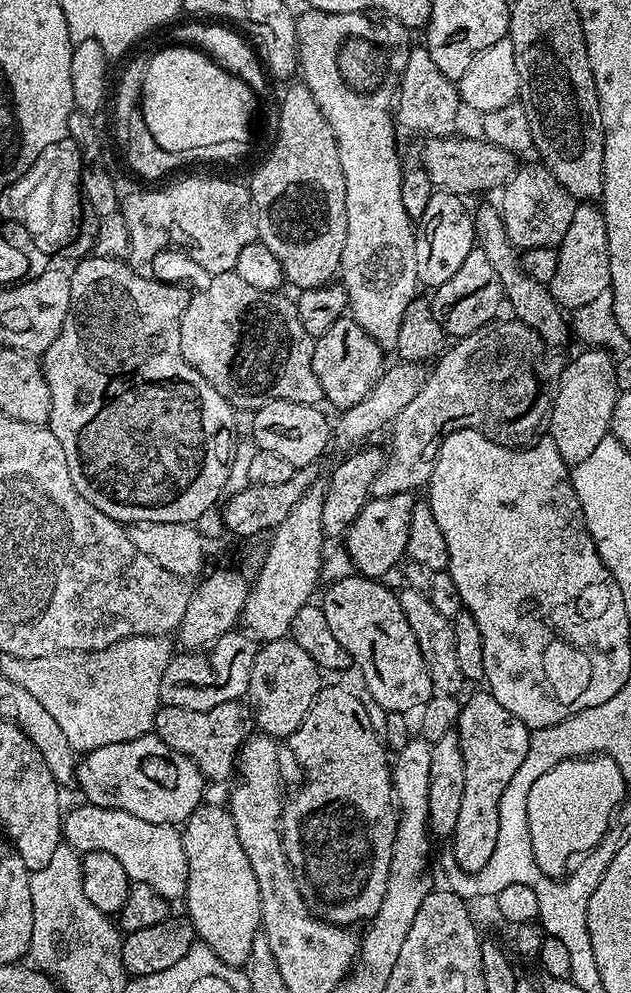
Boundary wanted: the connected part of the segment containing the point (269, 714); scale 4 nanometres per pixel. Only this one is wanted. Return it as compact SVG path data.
M291 638L265 640L257 647L254 666L250 670L250 682L246 697L251 719L261 733L273 738L287 738L302 726L310 706L316 701L322 681L322 669Z

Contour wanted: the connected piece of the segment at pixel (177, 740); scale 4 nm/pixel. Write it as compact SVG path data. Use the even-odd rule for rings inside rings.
M235 700L222 702L222 706L214 706L210 710L186 710L185 708L166 704L156 714L154 732L155 735L162 738L162 742L166 742L166 746L186 754L186 758L193 760L200 773L203 774L205 781L212 783L213 780L214 783L220 784L223 780L229 779L228 781L231 781L237 771L240 748L250 735L248 724L250 728L250 720L246 715L245 705Z

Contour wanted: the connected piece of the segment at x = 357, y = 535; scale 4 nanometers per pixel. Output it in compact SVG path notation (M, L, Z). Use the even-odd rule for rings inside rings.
M411 492L390 494L386 498L372 496L354 518L343 537L343 547L352 559L352 567L359 575L384 578L384 575L401 559L405 559L410 538L410 518L414 514L417 497Z

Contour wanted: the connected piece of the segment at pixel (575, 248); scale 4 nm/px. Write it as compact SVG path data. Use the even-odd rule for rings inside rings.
M577 203L574 222L570 222L570 230L566 230L566 238L562 238L558 249L558 271L546 287L553 298L561 301L568 310L587 306L594 298L601 297L603 291L611 289L610 246L606 222L603 211L595 203Z

